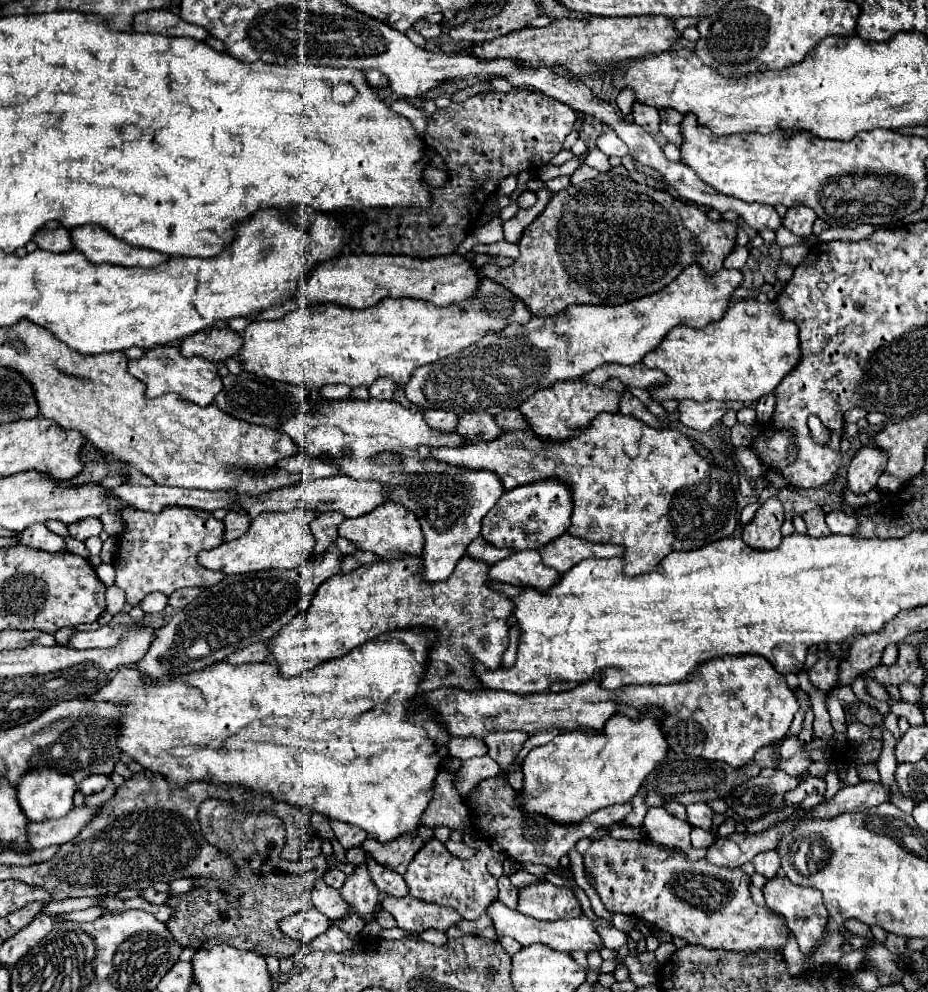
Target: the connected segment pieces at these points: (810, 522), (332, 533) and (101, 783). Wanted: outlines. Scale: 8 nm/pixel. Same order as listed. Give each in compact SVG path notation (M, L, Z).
M820 507L808 511L802 515L802 519L806 521L806 527L808 527L808 535L812 537L824 537L824 535L830 535L830 529L828 525L824 523L824 511Z
M330 511L330 513L320 513L312 523L310 523L310 529L312 529L312 535L316 539L316 545L312 549L312 557L316 555L322 555L326 553L338 539L338 525L344 521L346 517L344 515L338 515L336 511Z
M88 775L80 785L78 789L84 793L84 795L94 795L94 793L100 793L108 783L108 777L106 775Z

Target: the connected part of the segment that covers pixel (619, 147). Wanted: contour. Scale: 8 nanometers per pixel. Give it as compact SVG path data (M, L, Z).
M606 129L602 135L598 135L596 147L608 157L624 157L624 155L628 155L626 143L612 129Z

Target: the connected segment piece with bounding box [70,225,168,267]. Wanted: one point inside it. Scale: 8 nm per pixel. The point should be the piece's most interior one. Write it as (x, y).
(99, 246)

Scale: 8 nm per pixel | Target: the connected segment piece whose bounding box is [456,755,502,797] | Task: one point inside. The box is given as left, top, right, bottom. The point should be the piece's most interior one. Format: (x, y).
(474, 770)

